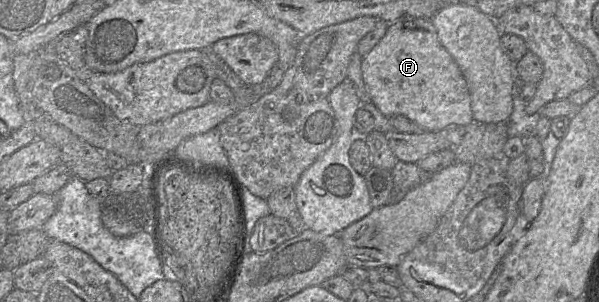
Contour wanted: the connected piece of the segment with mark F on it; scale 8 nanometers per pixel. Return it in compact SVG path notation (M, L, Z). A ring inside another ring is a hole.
M401 18L389 23L383 38L363 57L361 69L371 102L388 118L403 115L425 132L436 132L474 121L467 82L453 57L440 43L436 30L431 32L422 25Z

